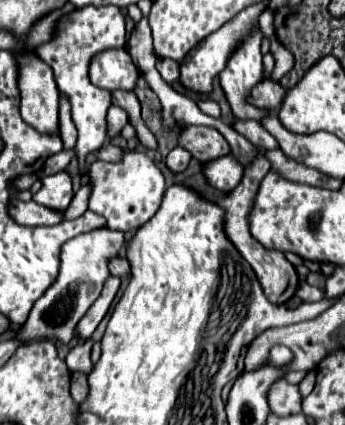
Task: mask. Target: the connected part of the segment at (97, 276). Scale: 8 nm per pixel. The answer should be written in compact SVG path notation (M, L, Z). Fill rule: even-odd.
M100 227L90 233L82 233L62 245L62 261L60 261L60 275L48 287L48 291L34 303L26 325L22 327L18 339L32 341L32 339L58 339L68 343L74 337L76 323L82 315L90 309L90 305L98 299L104 281L110 277L108 263L112 257L120 253L124 247L124 233L114 231L110 227Z

